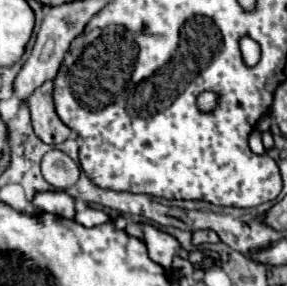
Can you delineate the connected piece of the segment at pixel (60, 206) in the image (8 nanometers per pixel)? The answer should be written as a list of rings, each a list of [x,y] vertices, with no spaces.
[[[51,190],[51,192],[39,192],[33,198],[33,206],[39,206],[39,210],[47,210],[51,214],[59,214],[65,218],[75,216],[73,198],[65,190]]]

